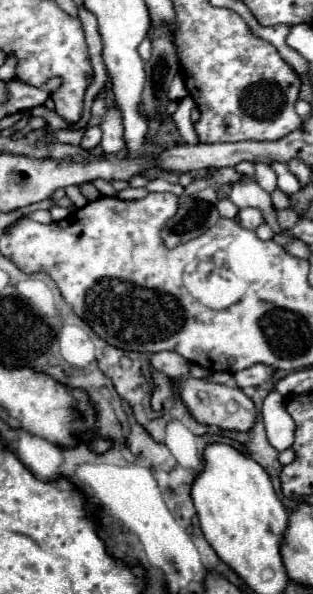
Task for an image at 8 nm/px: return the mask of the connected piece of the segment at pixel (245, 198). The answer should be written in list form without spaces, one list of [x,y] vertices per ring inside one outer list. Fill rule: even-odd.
[[[239,162],[233,166],[235,172],[241,176],[233,186],[231,186],[231,194],[229,200],[237,206],[237,208],[249,208],[255,206],[259,210],[263,210],[271,230],[275,230],[275,212],[273,212],[273,204],[269,198],[269,192],[265,192],[257,180],[255,180],[255,168],[251,162]]]

